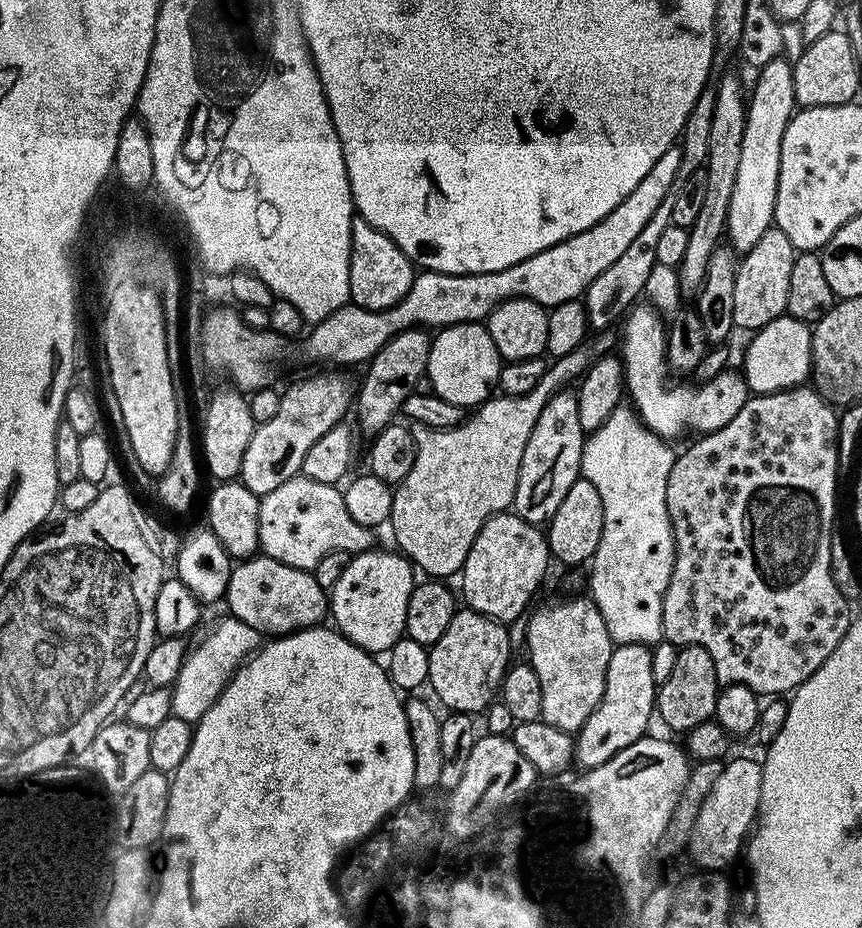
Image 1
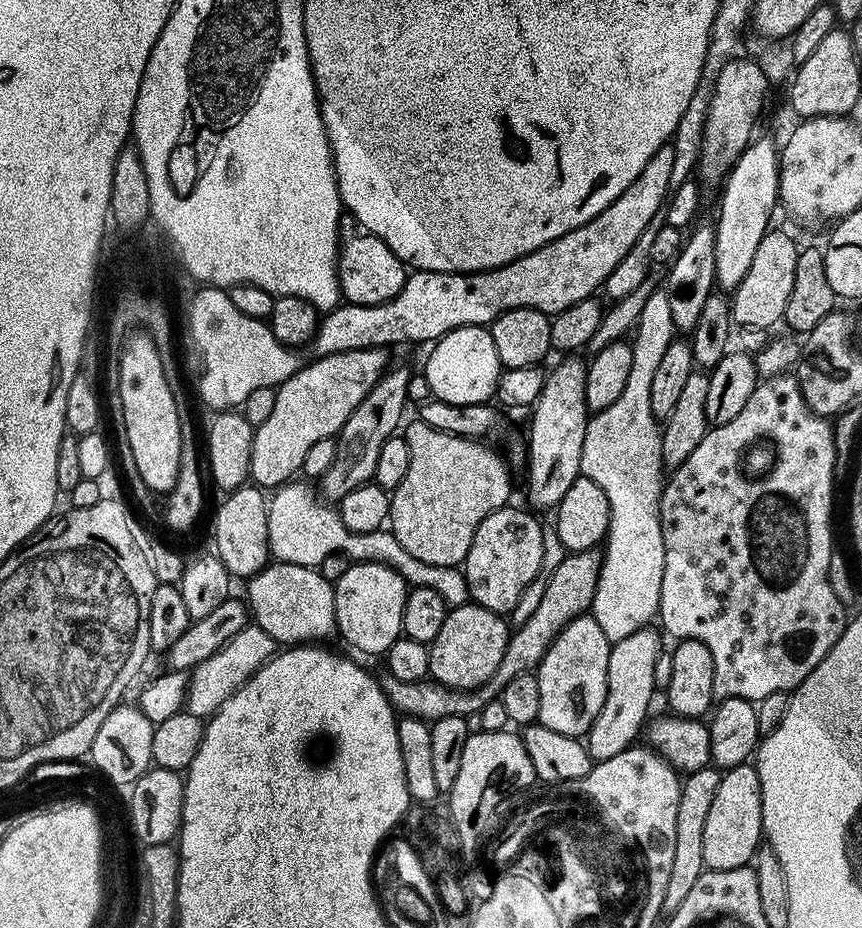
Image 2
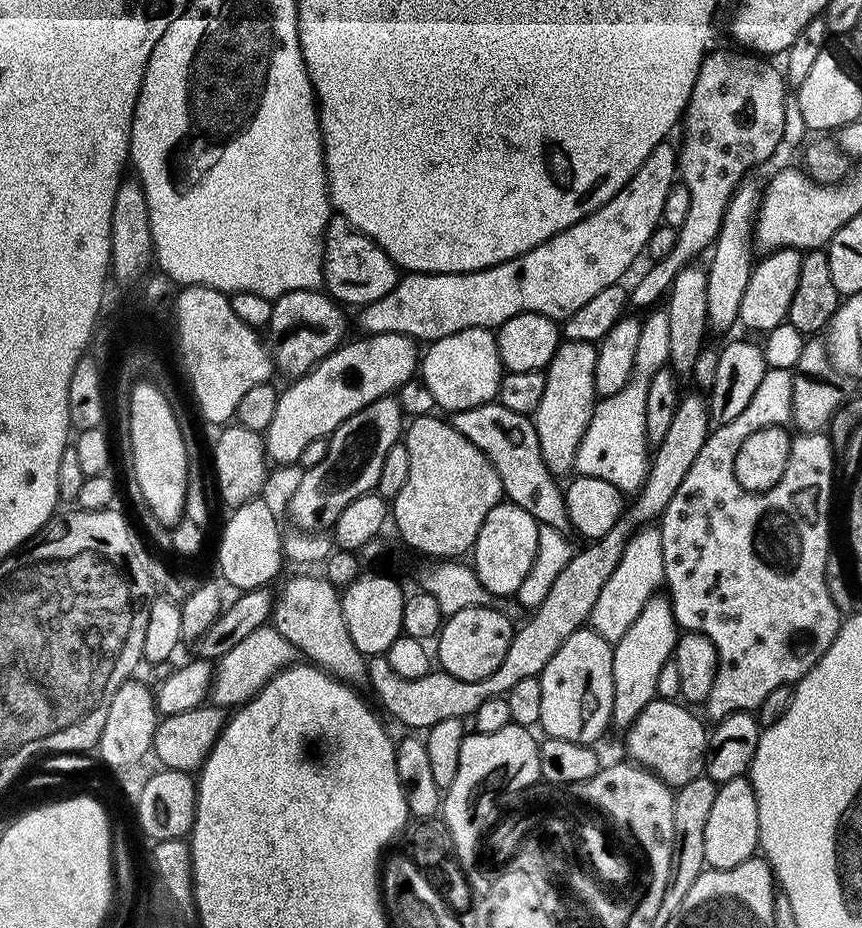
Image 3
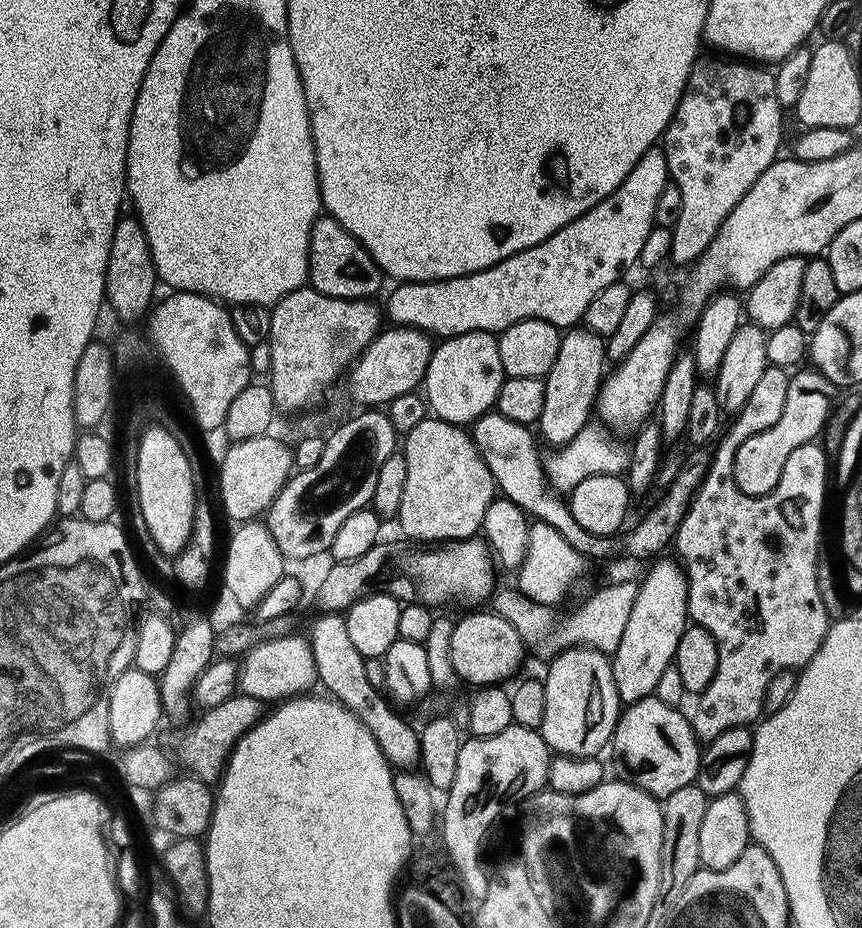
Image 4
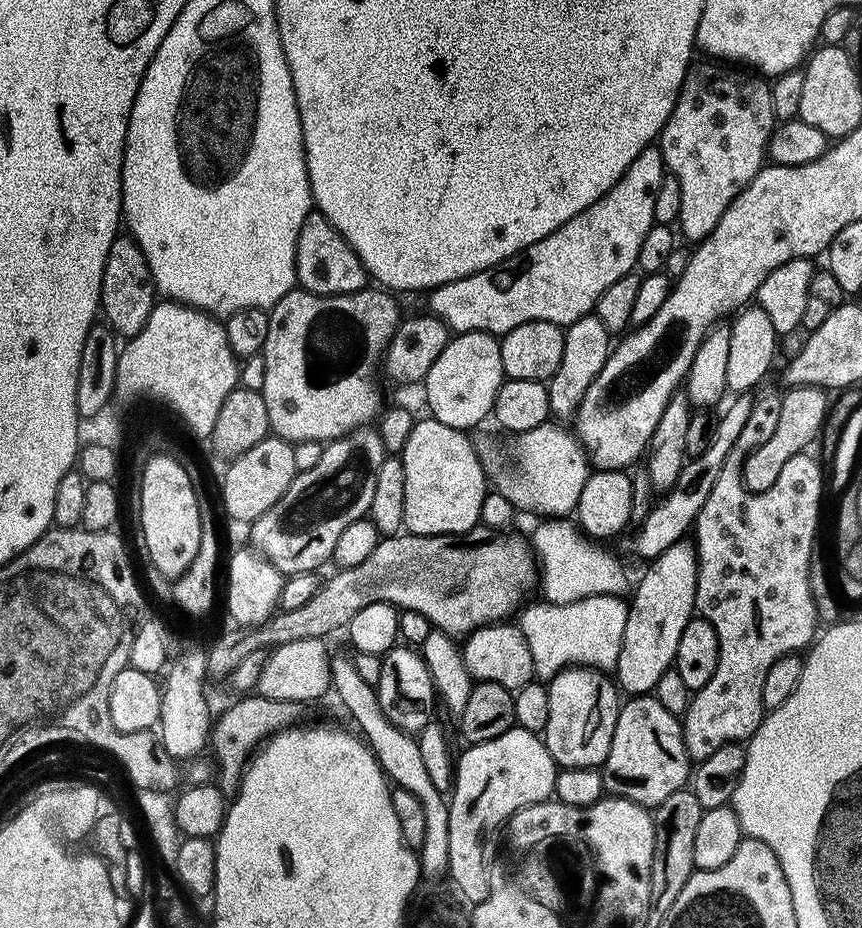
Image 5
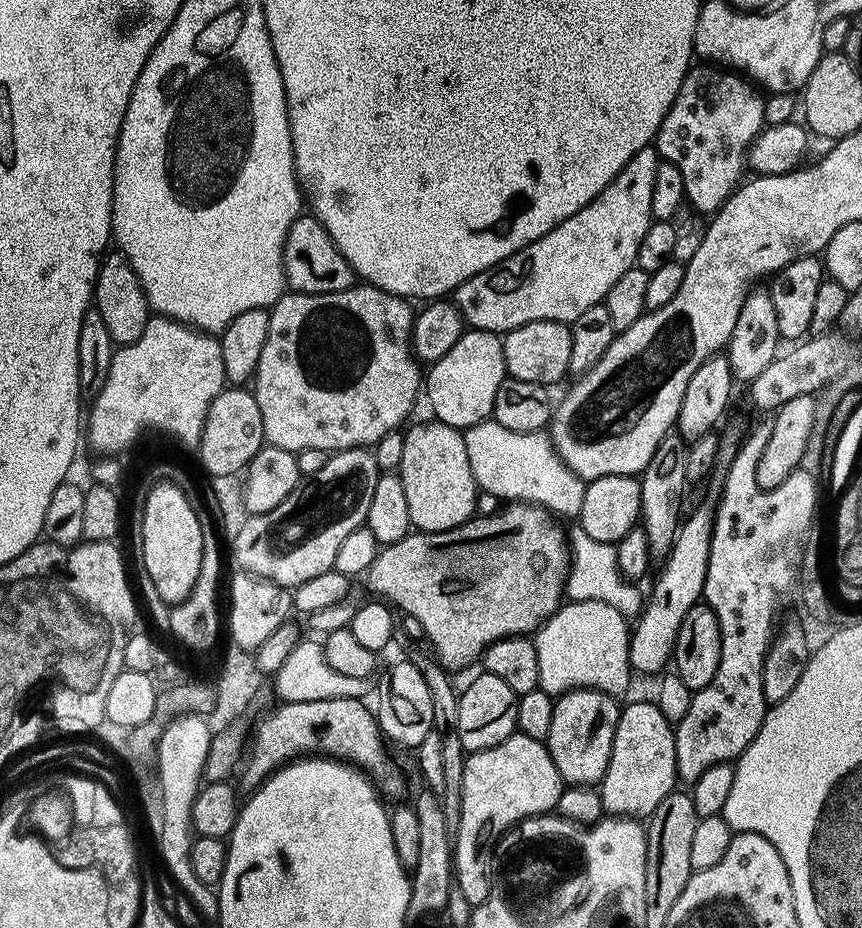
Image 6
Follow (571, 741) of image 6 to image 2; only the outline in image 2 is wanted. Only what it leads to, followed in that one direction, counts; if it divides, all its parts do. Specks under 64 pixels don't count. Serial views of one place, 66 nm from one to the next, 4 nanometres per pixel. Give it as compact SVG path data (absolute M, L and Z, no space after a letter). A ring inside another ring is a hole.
M591 614L574 618L556 635L535 674L538 678L538 722L577 738L587 737L606 702L612 644Z

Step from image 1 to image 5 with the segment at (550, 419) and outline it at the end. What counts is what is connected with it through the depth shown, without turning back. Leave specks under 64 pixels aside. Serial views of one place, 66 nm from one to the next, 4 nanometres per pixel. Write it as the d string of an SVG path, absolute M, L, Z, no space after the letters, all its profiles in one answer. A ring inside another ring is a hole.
M594 314L578 318L578 322L564 328L562 362L551 380L547 381L550 413L557 421L571 421L575 417L586 390L590 390L590 382L594 382L594 378L598 378L602 366L606 366L606 358L613 344L613 337L602 324L602 318L598 318Z

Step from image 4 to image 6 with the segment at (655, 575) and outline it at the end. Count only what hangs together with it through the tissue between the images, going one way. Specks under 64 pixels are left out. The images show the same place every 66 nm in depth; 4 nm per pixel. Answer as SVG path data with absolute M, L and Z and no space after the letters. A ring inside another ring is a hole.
M710 503L704 504L692 517L685 519L676 530L676 541L666 554L668 560L660 577L652 584L652 593L648 592L643 603L643 611L634 620L628 642L628 662L633 673L663 673L669 667L676 651L678 630L682 618L696 604L701 603L706 586L706 570L710 562L710 538L714 508Z

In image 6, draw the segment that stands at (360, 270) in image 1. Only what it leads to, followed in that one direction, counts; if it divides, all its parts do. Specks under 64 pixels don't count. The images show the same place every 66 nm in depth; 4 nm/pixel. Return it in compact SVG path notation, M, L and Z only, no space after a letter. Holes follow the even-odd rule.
M302 214L292 223L284 243L284 282L291 291L330 294L353 287L357 280L350 262L346 262L342 250L338 250L318 217Z

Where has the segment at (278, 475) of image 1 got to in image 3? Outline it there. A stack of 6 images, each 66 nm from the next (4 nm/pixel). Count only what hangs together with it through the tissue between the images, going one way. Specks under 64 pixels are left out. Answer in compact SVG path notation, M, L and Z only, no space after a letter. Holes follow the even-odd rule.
M371 334L363 337L365 340L352 340L336 348L331 355L324 357L311 370L291 381L288 389L278 395L278 406L274 406L274 418L270 418L270 426L263 432L264 451L267 452L269 461L276 464L293 464L299 461L302 450L315 440L322 440L331 436L332 432L346 418L358 414L370 402L383 396L390 396L400 391L408 380L413 379L418 372L418 352L416 356L417 341L402 334Z

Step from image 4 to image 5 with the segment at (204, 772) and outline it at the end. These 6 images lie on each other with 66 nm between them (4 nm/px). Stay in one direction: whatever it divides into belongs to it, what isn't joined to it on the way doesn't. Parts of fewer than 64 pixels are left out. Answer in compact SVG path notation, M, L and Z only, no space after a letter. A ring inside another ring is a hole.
M244 694L240 701L229 703L224 713L215 717L210 728L210 755L216 761L218 787L225 797L231 798L240 789L240 778L256 749L274 732L291 728L306 710L303 703L294 701L276 701L259 694Z

